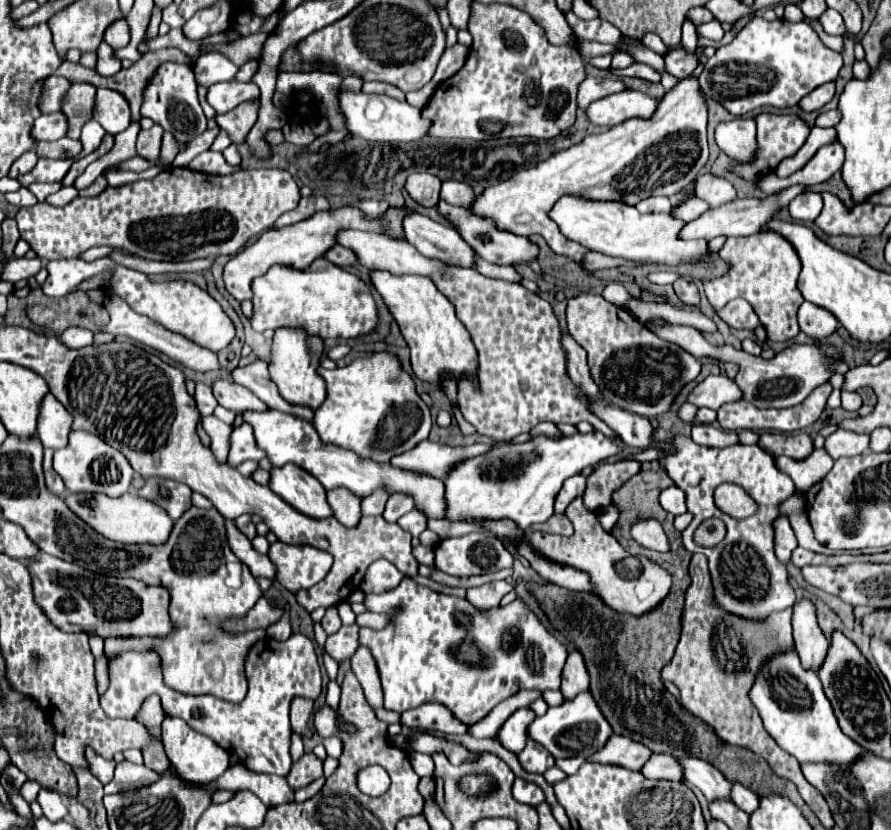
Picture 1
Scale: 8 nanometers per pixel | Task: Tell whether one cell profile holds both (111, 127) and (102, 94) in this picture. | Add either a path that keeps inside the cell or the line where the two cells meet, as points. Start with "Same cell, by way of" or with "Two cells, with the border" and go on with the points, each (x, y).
Same cell, by way of (108, 111)

